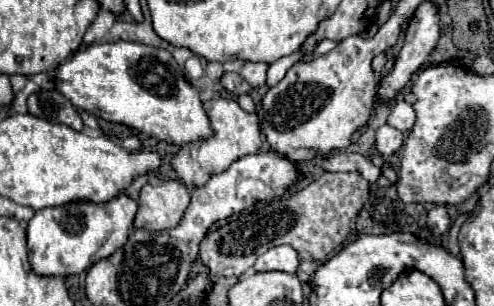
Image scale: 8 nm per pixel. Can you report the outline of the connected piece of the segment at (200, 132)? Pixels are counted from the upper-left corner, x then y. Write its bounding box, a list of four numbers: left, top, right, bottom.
[55,42,213,146]

